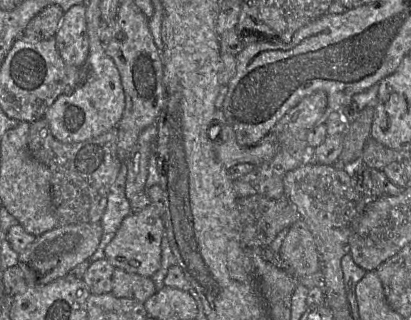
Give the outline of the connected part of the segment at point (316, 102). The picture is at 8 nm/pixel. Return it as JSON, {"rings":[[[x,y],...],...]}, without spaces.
{"rings":[[[317,91],[304,97],[296,106],[290,109],[274,126],[271,132],[275,133],[279,149],[275,156],[255,166],[248,174],[233,180],[233,189],[238,198],[259,194],[270,199],[286,197],[284,192],[284,175],[311,160],[311,149],[307,144],[307,133],[317,123],[322,122],[328,114],[327,95],[323,91]]]}

